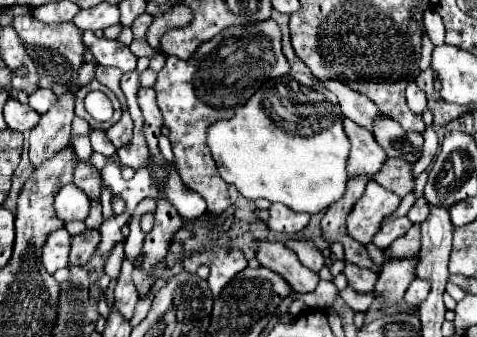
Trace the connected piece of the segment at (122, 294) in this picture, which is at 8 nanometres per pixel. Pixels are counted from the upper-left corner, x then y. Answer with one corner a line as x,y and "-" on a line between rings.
124,259
122,263
122,271
120,271
120,279
118,279
118,285
114,287
114,305
116,309
120,311
120,315
130,321
132,319
132,313
134,313
134,305
138,301
138,293
136,293
136,287
132,283
132,265
128,259

